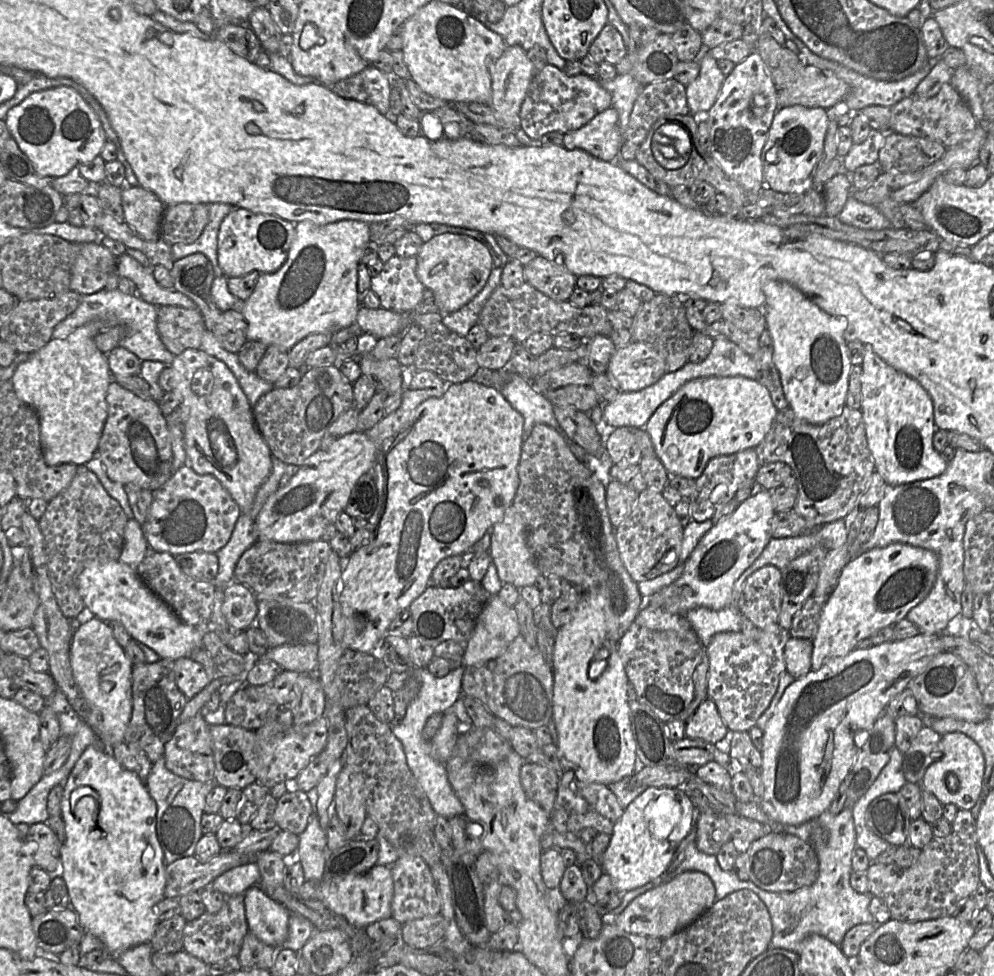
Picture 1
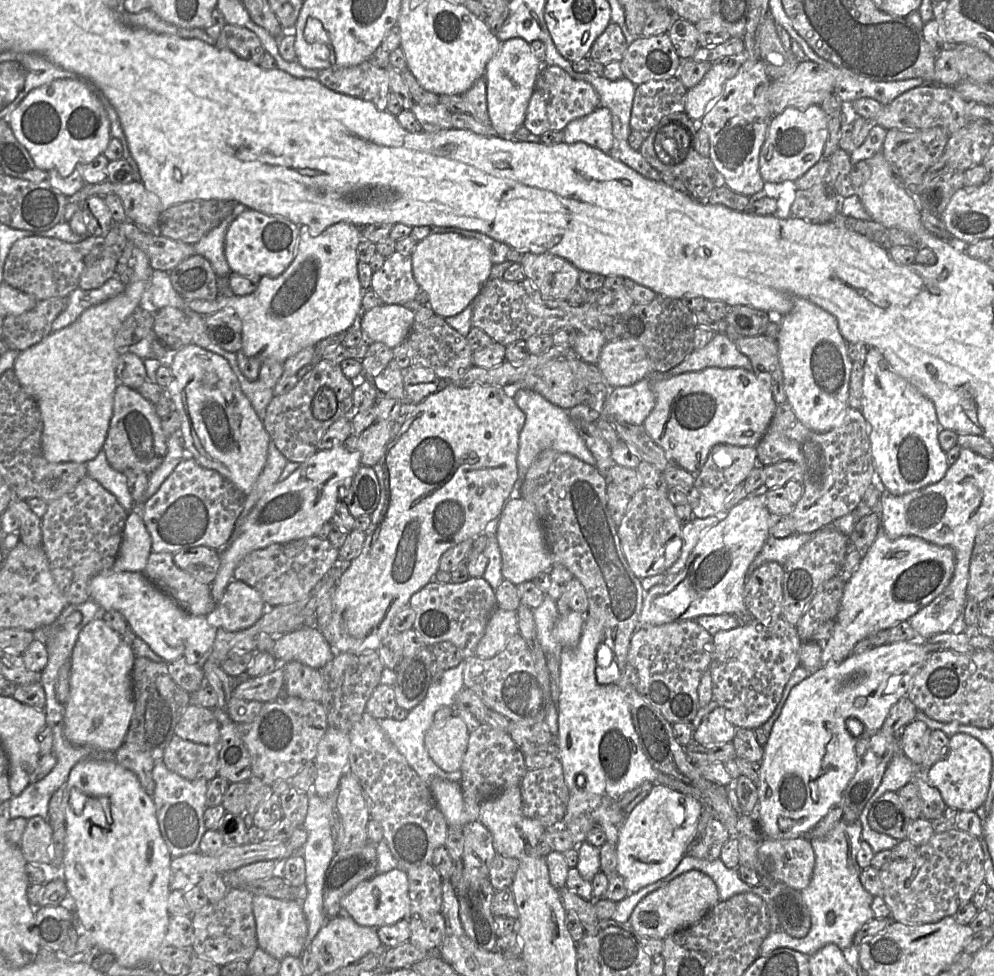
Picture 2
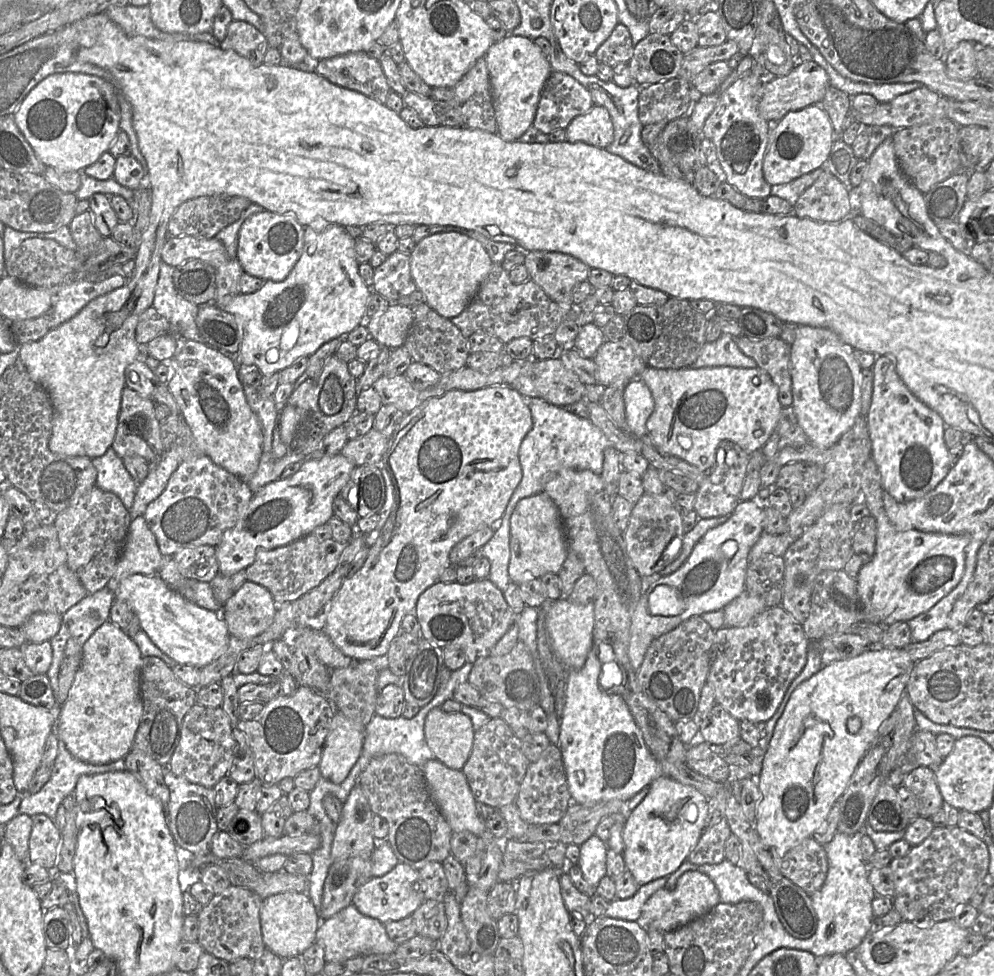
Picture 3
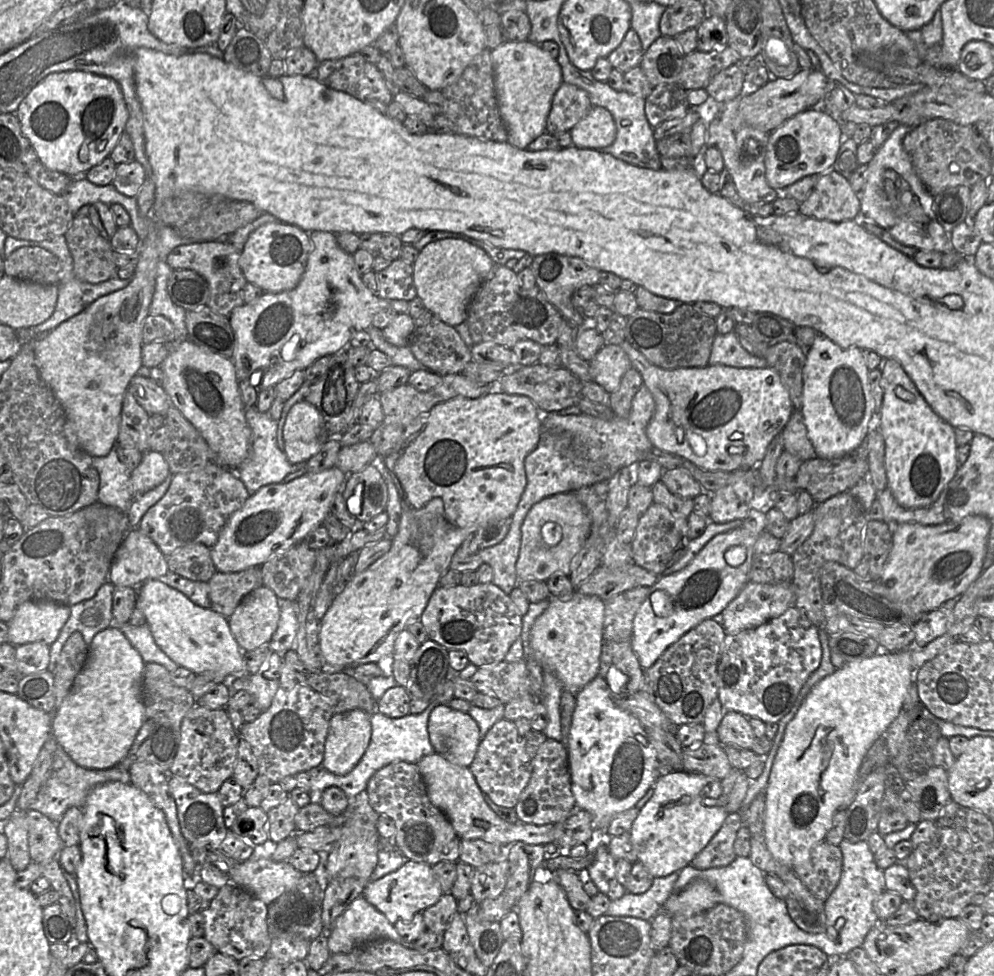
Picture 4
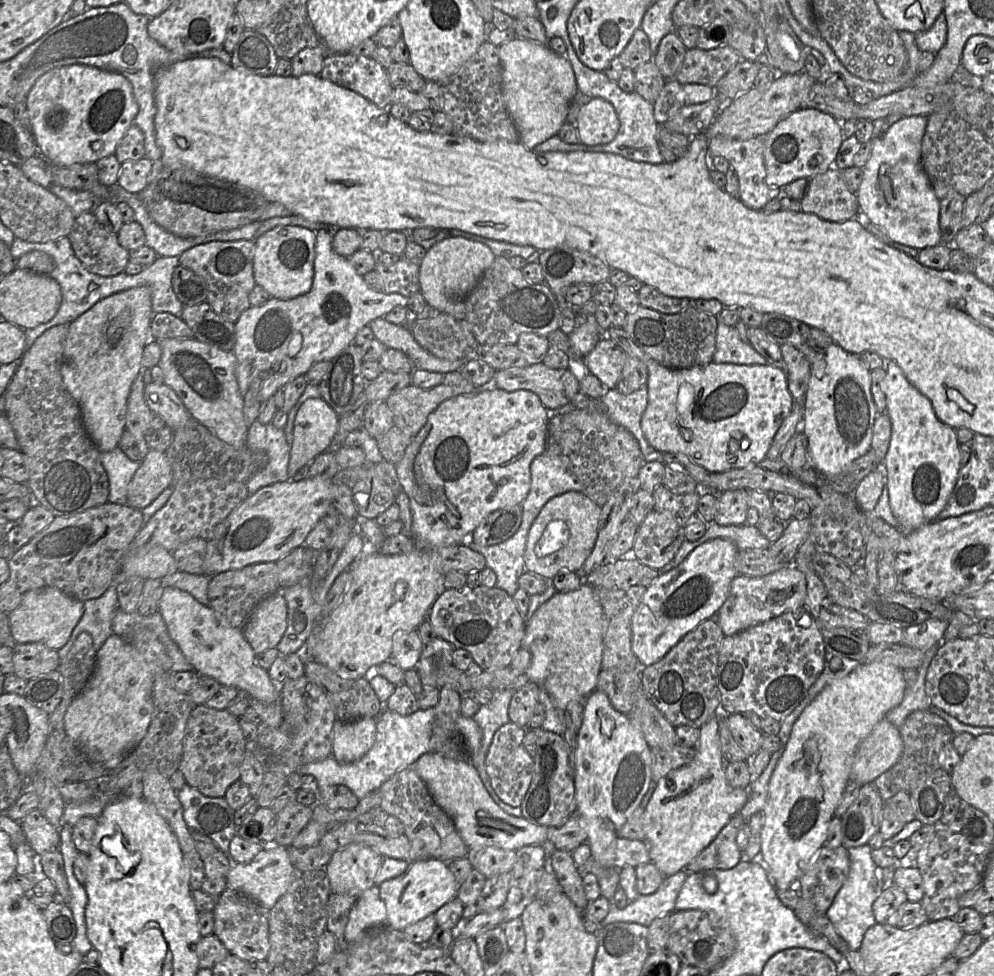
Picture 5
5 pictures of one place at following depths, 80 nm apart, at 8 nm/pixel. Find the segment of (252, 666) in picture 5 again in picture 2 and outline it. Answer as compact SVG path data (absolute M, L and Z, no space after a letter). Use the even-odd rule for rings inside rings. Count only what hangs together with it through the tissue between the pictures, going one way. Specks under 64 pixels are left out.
M104 571L90 581L89 593L90 598L105 611L121 612L135 635L144 640L166 663L203 664L208 659L218 629L208 622L207 616L194 616L184 611L142 572Z

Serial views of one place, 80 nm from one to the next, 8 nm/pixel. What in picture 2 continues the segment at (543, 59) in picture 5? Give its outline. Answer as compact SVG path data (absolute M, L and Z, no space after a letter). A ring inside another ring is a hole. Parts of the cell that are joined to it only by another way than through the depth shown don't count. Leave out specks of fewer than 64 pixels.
M512 38L501 43L497 53L487 63L485 80L487 82L487 106L491 125L502 138L512 138L518 128L523 126L530 98L533 94L542 64L531 51L531 44L522 38Z

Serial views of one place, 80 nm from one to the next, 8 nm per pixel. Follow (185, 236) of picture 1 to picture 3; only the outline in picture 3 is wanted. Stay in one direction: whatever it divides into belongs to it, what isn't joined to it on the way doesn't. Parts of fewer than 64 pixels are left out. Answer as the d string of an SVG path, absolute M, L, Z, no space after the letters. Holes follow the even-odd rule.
M215 195L201 196L181 204L171 216L167 231L171 237L214 238L222 229L237 221L251 201L240 196Z

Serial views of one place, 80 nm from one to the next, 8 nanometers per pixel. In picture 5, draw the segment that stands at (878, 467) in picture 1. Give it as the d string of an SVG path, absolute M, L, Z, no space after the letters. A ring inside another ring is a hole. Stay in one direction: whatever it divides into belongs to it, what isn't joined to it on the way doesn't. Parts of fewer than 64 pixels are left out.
M885 360L884 369L886 374L880 385L886 395L885 412L891 421L889 447L883 460L884 474L891 511L899 523L901 532L908 534L924 524L935 521L946 506L962 466L960 443L956 437L956 430L937 418L930 400L909 382L896 362Z

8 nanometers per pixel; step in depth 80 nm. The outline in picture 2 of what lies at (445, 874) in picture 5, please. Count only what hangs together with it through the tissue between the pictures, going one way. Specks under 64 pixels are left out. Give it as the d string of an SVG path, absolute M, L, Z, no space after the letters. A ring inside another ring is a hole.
M396 867L385 873L376 873L359 883L345 895L340 902L341 909L356 923L362 926L378 928L409 918L410 900L408 896L408 878L405 870Z

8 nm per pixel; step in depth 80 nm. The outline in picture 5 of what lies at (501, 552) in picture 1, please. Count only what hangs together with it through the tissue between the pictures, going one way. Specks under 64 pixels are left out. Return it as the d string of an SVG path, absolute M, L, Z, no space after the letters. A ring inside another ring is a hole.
M568 491L549 499L528 533L524 562L526 572L552 579L560 570L577 572L595 545L601 507L581 491Z

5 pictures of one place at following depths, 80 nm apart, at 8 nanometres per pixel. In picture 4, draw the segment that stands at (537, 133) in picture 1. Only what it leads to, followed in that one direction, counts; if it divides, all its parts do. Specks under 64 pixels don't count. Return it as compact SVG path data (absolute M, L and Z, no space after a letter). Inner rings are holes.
M563 82L553 97L546 131L551 135L570 131L590 111L591 107L586 91Z

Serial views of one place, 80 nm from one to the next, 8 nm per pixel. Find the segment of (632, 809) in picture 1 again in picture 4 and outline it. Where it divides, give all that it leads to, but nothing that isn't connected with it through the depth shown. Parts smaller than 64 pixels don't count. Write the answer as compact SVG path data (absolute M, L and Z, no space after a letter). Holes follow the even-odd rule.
M672 771L661 774L654 784L652 797L640 809L629 832L631 843L637 851L638 861L654 877L665 877L679 872L691 864L713 836L719 831L729 813L725 809L721 780L701 773Z

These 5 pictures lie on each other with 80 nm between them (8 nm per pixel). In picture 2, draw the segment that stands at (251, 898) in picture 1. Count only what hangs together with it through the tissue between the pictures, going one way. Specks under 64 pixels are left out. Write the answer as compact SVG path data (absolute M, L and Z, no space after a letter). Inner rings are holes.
M254 895L252 909L256 923L258 946L278 960L282 960L286 956L300 957L308 932L302 901Z

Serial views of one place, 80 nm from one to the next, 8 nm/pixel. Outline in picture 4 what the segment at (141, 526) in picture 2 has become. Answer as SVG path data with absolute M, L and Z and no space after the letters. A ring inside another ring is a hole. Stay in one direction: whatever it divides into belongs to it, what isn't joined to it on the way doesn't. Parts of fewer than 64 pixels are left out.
M138 526L126 533L111 563L108 581L115 587L138 587L169 571L167 557Z

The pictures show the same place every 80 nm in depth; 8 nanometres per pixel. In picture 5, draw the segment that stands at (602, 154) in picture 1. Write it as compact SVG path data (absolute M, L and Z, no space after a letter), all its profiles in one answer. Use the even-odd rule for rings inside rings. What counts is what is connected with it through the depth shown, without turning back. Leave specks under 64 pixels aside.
M590 98L579 110L576 127L580 143L603 145L616 137L620 121L610 102L603 98Z

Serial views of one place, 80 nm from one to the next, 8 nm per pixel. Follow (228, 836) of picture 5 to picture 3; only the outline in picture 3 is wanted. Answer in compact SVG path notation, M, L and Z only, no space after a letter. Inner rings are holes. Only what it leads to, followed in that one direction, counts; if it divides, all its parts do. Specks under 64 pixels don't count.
M169 766L165 767L164 781L170 791L169 803L165 808L171 834L178 847L194 855L204 855L210 852L211 841L217 831L214 791L199 784L194 784L186 778L174 774Z

